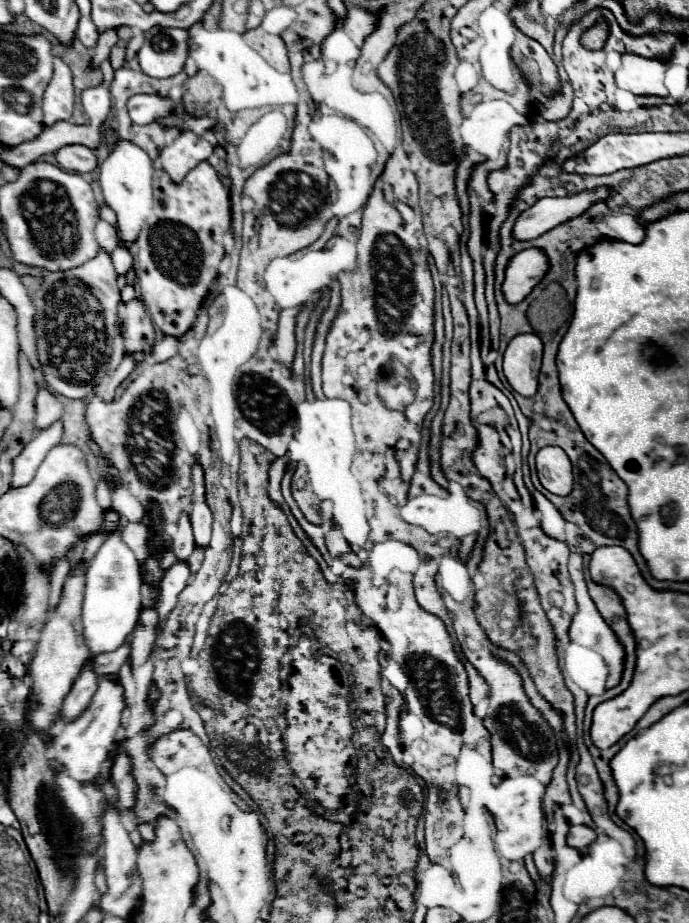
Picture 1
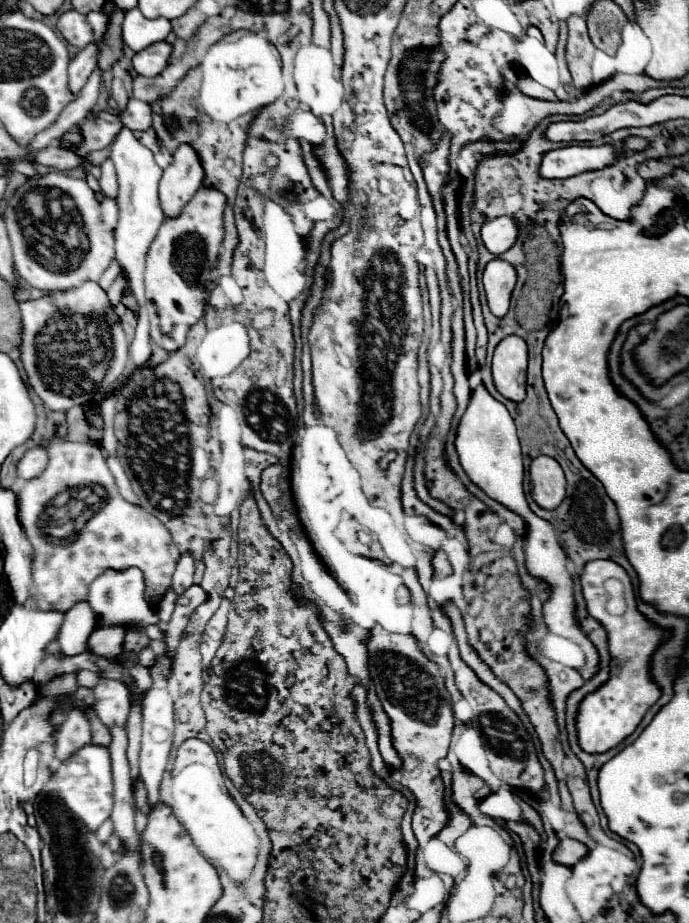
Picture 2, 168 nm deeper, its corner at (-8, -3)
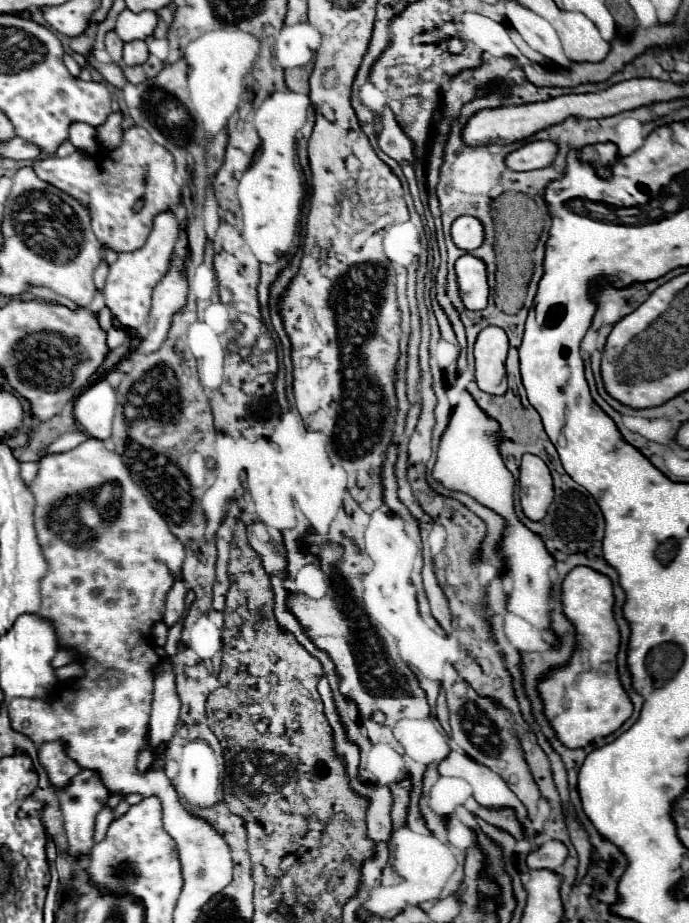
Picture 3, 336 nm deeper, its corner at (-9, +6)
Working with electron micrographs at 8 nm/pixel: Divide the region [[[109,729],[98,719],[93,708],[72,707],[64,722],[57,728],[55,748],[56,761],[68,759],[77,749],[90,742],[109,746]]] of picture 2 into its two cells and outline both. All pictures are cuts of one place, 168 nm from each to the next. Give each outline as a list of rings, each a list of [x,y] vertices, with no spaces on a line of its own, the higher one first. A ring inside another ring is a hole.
[[[72,707],[64,722],[57,728],[55,748],[56,761],[68,759],[77,749],[91,742],[93,737],[90,719],[86,710]]]
[[[86,708],[86,716],[90,719],[91,729],[93,737],[91,742],[95,742],[97,745],[109,746],[111,736],[109,736],[109,729],[105,728],[105,725],[98,719],[93,708]]]

